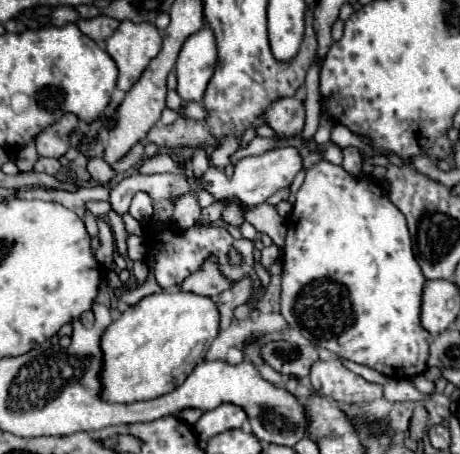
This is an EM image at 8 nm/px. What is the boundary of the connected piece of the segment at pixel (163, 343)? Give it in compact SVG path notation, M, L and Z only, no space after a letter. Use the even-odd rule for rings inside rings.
M190 292L152 294L130 306L102 334L102 370L98 374L104 402L134 402L162 396L186 380L218 336L218 310L210 298Z

